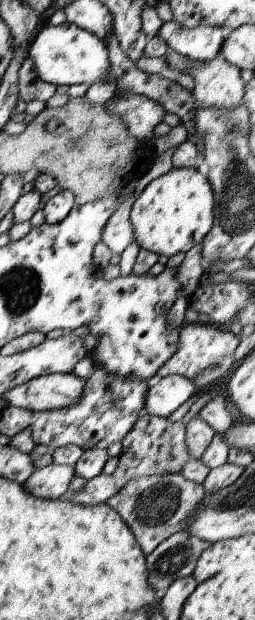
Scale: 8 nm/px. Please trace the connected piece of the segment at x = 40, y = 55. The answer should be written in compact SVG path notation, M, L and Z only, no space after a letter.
M45 21L30 43L27 56L36 64L40 78L54 86L66 84L71 87L82 83L91 86L100 80L112 80L111 70L106 72L111 66L107 44L85 28L68 21L57 26Z

